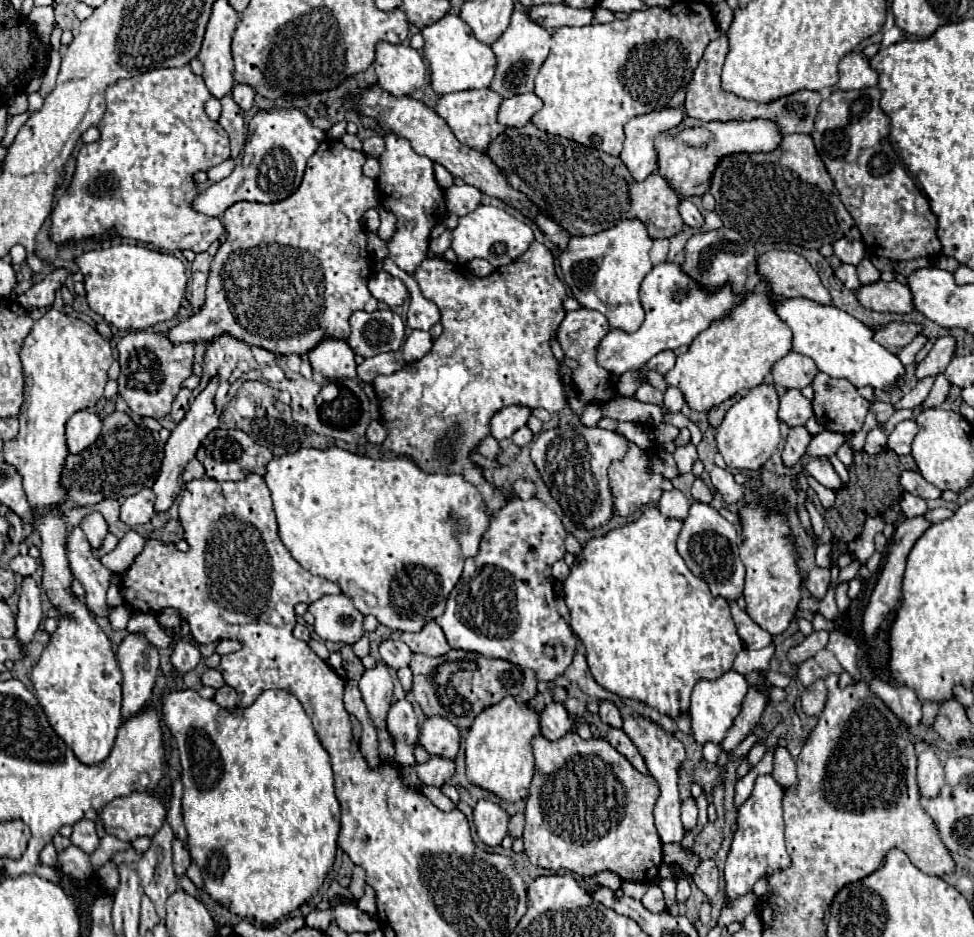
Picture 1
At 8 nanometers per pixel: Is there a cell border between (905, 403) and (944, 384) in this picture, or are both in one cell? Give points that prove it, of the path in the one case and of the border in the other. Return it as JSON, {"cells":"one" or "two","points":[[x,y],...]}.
{"cells":"two","points":[[920,409],[922,403],[927,399],[931,391],[931,388],[935,383],[936,376]]}

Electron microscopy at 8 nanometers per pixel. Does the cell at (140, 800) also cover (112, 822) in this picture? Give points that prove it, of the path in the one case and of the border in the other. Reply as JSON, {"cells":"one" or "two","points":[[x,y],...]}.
{"cells":"one","points":[[126,805],[120,816],[114,823]]}

